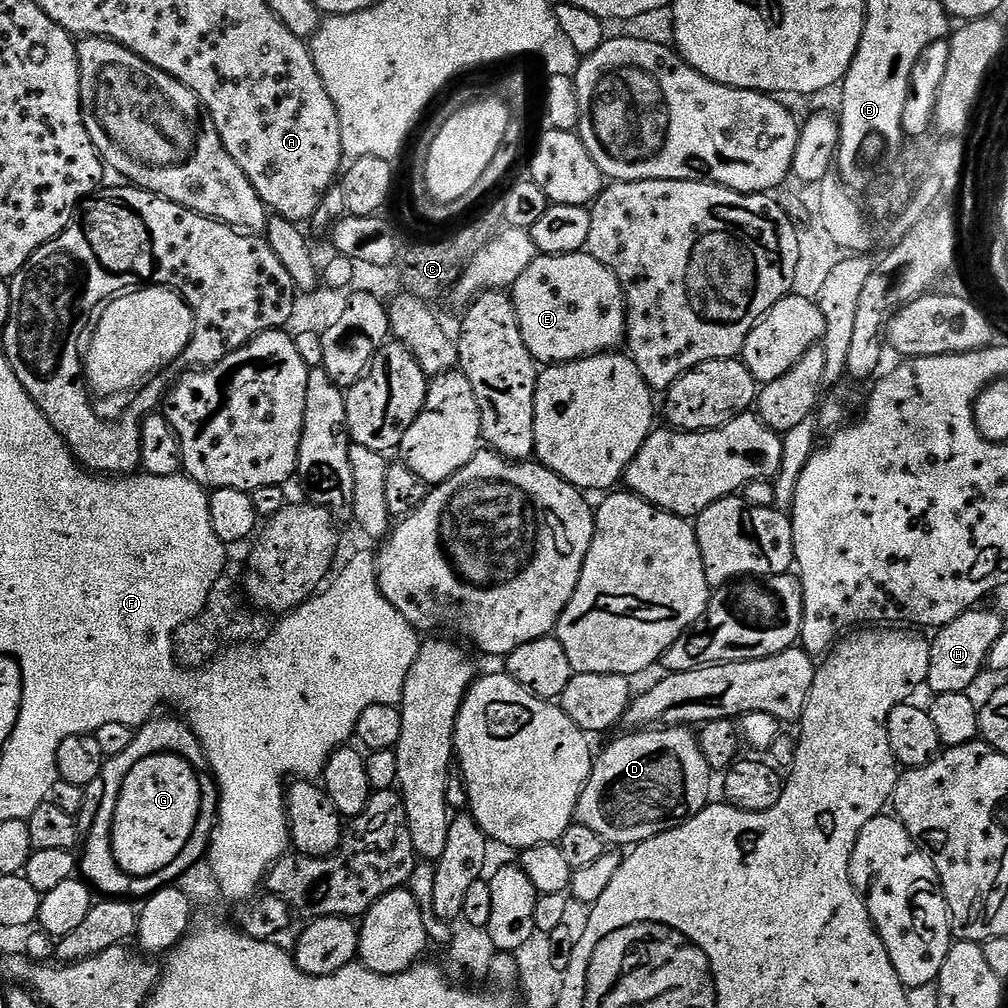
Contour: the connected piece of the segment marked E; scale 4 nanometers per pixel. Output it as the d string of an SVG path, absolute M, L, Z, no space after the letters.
M587 251L565 256L537 255L522 276L510 287L514 310L518 314L520 333L530 354L541 365L565 364L600 352L619 349L625 343L626 314L624 313L624 291L618 278L598 258L589 256Z

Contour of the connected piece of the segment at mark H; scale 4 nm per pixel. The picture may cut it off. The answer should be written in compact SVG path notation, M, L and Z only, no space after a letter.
M980 611L964 612L931 637L932 653L926 684L929 689L933 688L933 693L966 692L970 682L986 668L990 650L994 650L994 642L998 642L998 638L1006 631L1006 624L998 613Z

